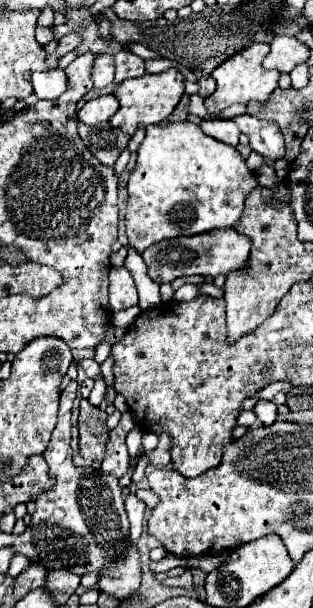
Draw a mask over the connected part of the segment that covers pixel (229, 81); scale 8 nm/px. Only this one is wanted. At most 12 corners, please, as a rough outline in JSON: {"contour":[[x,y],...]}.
{"contour":[[266,43],[236,53],[212,71],[210,113],[266,101],[278,71],[264,71]]}

